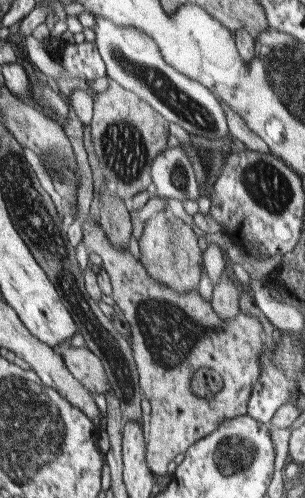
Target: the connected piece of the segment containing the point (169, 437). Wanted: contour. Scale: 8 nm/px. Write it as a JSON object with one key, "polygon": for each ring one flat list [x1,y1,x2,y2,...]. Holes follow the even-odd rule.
{"polygon":[[88,218,83,224,83,243,88,251,101,256,102,265,109,274,112,283,112,296,123,311,125,319,131,325,132,338,129,339,136,368,139,374,139,385,144,397,151,404,151,419,149,419,149,433,146,440,146,460,149,470,155,476,167,476,169,463,179,455,185,453,196,441,213,433,220,423,227,417,239,417,247,414,248,401,252,394,252,387,260,376,260,353,262,347,263,328,257,318,249,313,239,312,235,317,225,321,213,309,212,302,203,300,198,288,189,293,177,293,162,283,155,282,139,260,135,260,128,250,121,250,109,242,109,238,99,226,94,226],[203,366,213,368,221,374,224,388,212,400,196,398,191,393,190,379,194,371]]}

